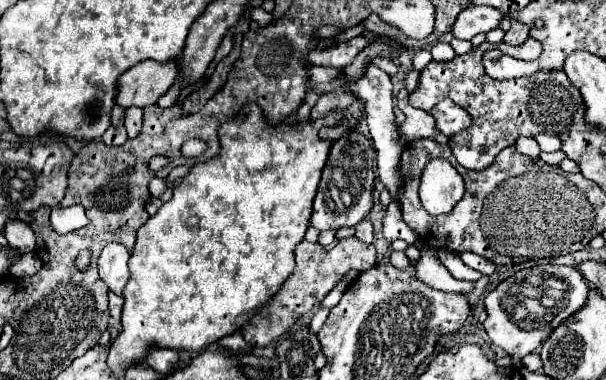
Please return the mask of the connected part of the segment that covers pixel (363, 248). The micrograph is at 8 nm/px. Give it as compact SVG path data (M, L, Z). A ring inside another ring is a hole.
M350 236L348 240L340 240L338 246L334 246L332 250L326 250L318 242L312 244L312 242L302 240L294 250L294 258L296 258L294 272L284 282L276 300L272 300L264 310L260 310L256 316L252 316L250 322L242 328L246 344L250 344L254 348L264 348L264 346L276 344L306 312L310 312L338 282L342 282L350 270L364 272L364 270L374 268L376 266L376 248L374 248L374 244L360 242L356 236Z

